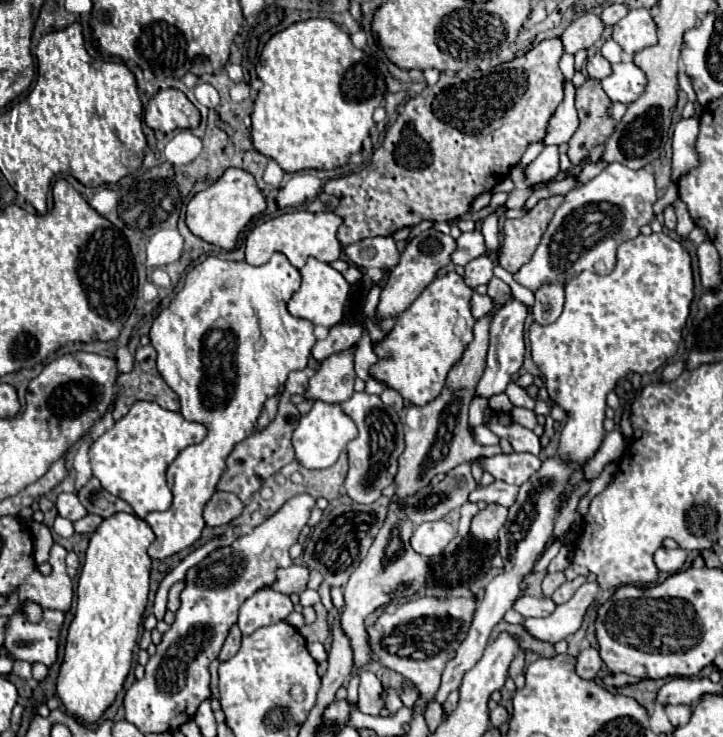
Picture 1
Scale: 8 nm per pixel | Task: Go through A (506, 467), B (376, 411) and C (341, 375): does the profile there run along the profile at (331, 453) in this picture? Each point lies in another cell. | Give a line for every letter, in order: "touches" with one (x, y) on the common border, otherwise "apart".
A: apart
B: touches (353, 423)
C: touches (326, 402)

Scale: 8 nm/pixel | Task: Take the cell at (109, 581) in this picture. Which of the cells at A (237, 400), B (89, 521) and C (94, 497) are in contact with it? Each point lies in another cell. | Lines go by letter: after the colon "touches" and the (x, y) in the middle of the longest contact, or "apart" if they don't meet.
A: touches (152, 541)
B: touches (97, 526)
C: touches (120, 511)

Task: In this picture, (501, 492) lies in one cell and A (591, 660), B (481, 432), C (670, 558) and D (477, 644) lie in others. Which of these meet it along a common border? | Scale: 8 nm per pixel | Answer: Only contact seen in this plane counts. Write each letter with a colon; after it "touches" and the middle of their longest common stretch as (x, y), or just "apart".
A: apart
B: apart
C: apart
D: touches (515, 498)

